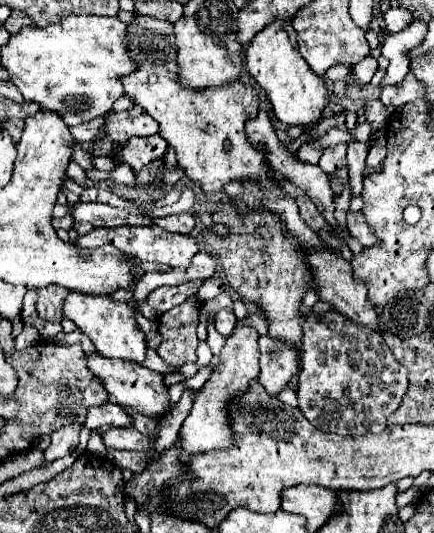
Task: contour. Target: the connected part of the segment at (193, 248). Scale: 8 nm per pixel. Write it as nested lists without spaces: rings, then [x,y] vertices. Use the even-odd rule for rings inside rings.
[[[99,227],[93,229],[91,233],[83,235],[77,239],[79,247],[101,247],[105,243],[113,243],[117,249],[121,249],[123,253],[131,255],[131,257],[139,257],[139,261],[155,261],[155,263],[167,263],[171,267],[189,267],[193,255],[201,249],[197,239],[191,235],[179,235],[179,233],[171,233],[165,231],[161,227]]]

